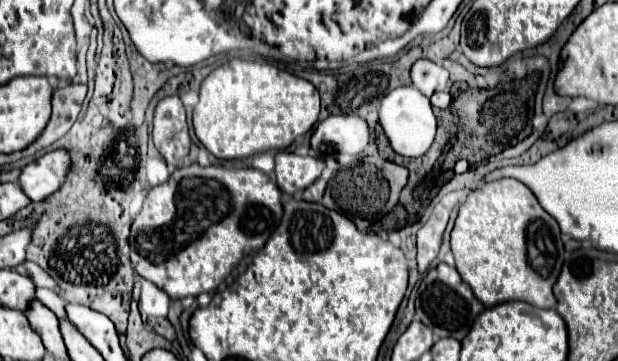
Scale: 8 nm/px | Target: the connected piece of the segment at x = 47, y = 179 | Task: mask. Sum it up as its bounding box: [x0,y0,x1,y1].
[20,149,70,201]

